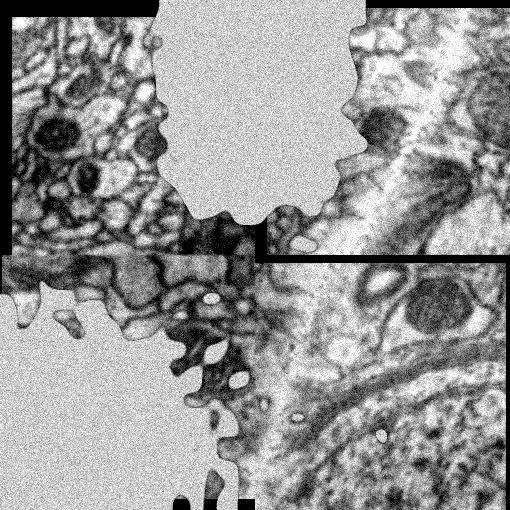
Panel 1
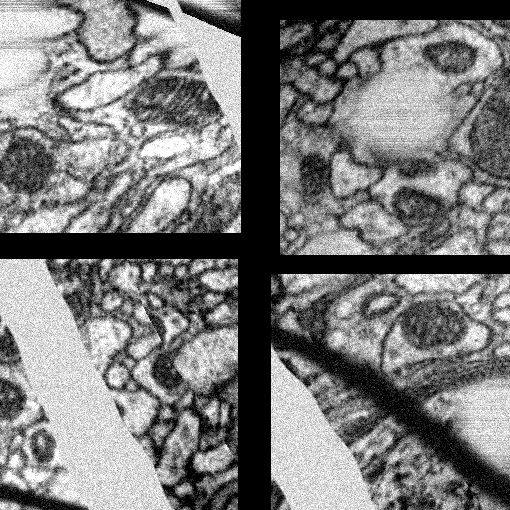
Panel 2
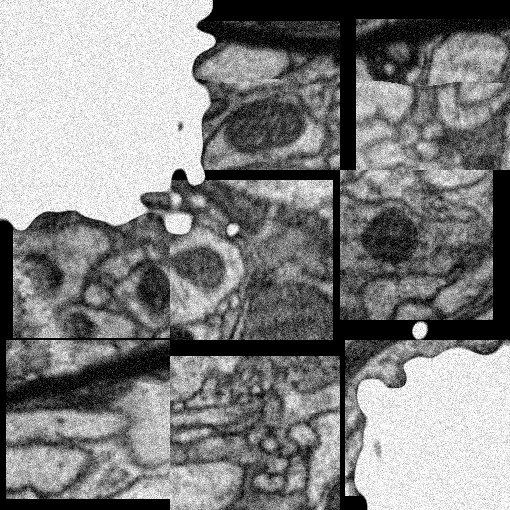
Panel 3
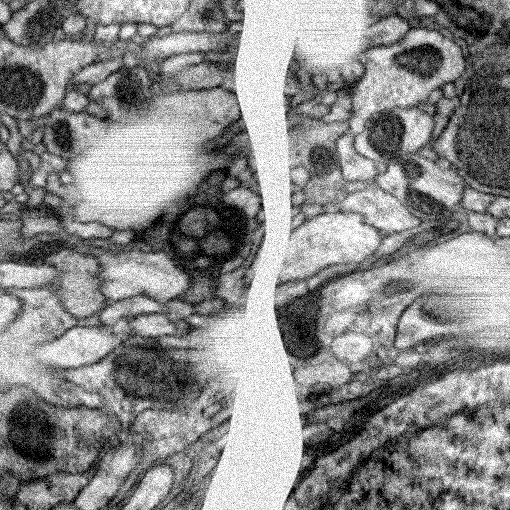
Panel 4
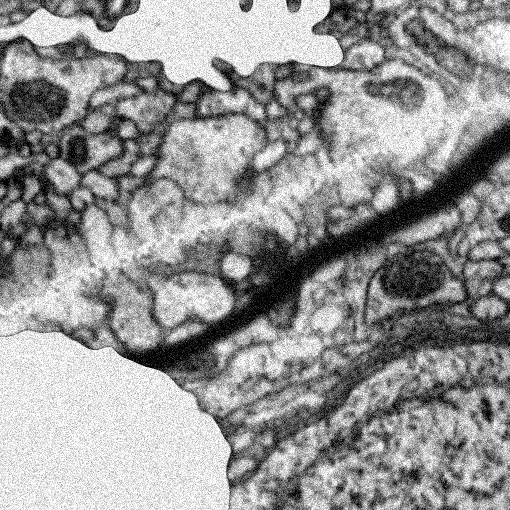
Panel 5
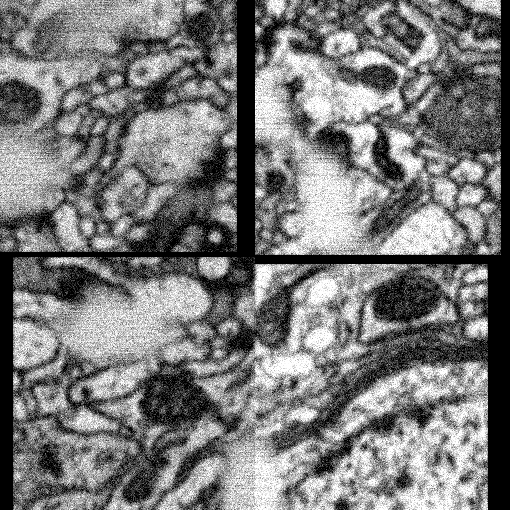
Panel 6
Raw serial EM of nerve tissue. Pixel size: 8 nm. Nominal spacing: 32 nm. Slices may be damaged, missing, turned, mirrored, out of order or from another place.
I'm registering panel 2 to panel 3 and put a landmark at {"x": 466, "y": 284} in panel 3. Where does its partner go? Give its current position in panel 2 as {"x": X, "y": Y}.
{"x": 98, "y": 209}

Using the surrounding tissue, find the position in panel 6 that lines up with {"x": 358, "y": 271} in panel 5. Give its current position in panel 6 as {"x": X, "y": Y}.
{"x": 352, "y": 294}

